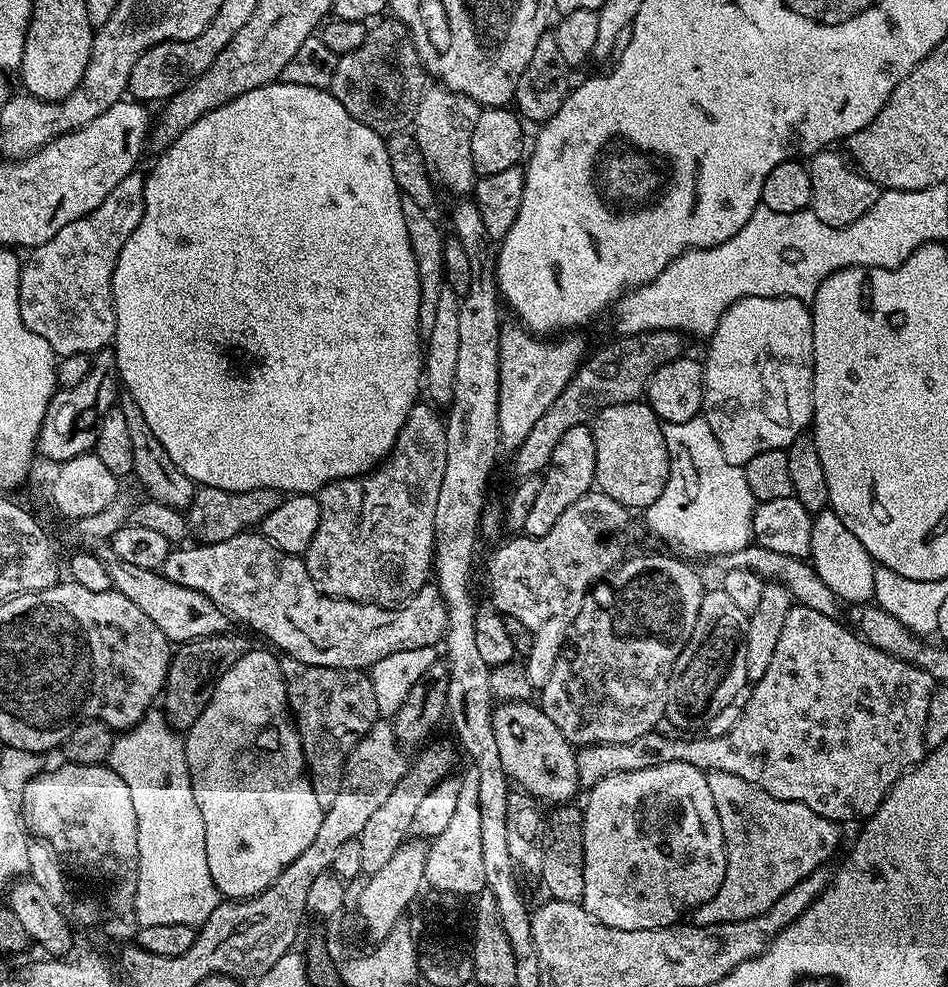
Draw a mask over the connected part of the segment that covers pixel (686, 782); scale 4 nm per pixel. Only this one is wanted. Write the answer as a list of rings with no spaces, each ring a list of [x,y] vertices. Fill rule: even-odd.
[[[670,762],[659,764],[646,770],[619,772],[607,776],[591,785],[588,801],[582,804],[584,813],[584,898],[583,905],[587,912],[598,922],[618,930],[646,930],[647,928],[669,928],[681,919],[683,912],[691,913],[705,904],[722,886],[722,878],[726,874],[726,858],[728,852],[724,848],[722,822],[718,822],[718,810],[714,810],[714,798],[710,798],[708,777],[701,769],[690,766],[686,762]]]

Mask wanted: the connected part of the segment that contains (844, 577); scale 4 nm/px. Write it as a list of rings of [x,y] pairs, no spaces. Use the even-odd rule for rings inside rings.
[[[831,510],[815,513],[812,521],[812,533],[810,534],[810,546],[812,555],[810,563],[816,569],[818,578],[830,586],[830,590],[841,601],[849,600],[855,606],[863,605],[871,601],[875,594],[874,576],[877,565],[872,555],[846,530],[846,526],[838,518],[838,514]]]

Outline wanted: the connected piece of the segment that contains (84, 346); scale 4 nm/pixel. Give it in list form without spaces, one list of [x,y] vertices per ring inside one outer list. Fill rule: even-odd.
[[[134,171],[87,216],[78,218],[50,242],[39,244],[27,253],[20,273],[20,317],[38,338],[46,338],[57,357],[70,354],[95,354],[113,343],[116,335],[116,307],[112,279],[118,254],[126,238],[134,234],[144,213],[145,177]]]

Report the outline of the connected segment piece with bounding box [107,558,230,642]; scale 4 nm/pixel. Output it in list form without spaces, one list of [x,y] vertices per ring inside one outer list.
[[[112,558],[107,561],[112,579],[112,587],[117,592],[121,592],[130,602],[134,602],[150,618],[152,624],[162,630],[164,637],[170,642],[185,642],[196,640],[200,636],[210,636],[216,633],[227,633],[230,626],[228,613],[222,611],[220,607],[206,594],[198,590],[190,590],[181,584],[175,584],[164,579],[159,571],[151,568],[139,568],[133,566],[131,562],[122,562]]]

